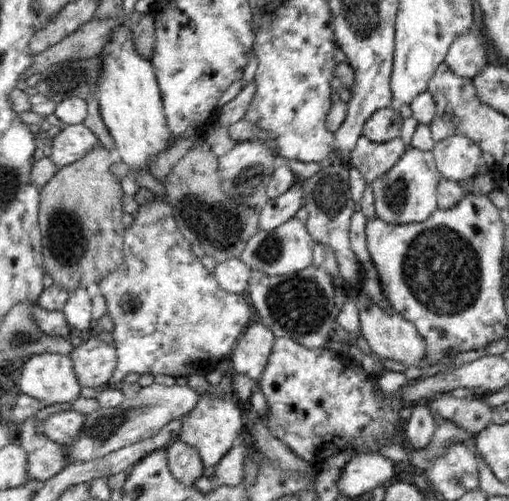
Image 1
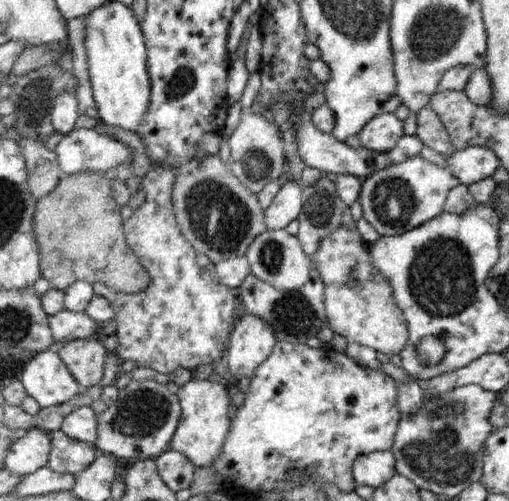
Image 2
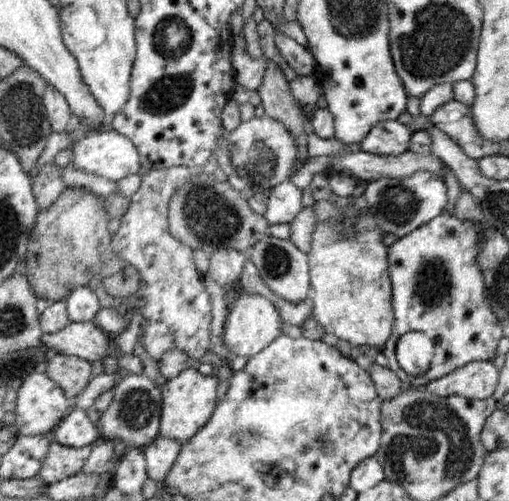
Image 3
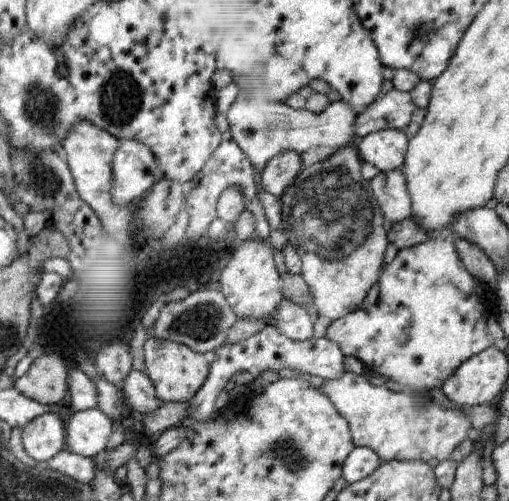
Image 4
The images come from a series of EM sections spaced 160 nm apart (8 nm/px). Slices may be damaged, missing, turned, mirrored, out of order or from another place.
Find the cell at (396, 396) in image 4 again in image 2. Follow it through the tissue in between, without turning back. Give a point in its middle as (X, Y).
(442, 446)

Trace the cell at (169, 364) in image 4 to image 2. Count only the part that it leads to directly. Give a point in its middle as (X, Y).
(203, 428)

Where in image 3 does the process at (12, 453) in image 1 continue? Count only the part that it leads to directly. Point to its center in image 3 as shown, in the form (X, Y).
(25, 460)

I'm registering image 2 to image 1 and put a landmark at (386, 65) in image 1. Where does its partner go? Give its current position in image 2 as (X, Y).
(386, 70)

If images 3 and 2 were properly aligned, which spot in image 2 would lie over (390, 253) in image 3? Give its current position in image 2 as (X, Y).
(388, 255)

